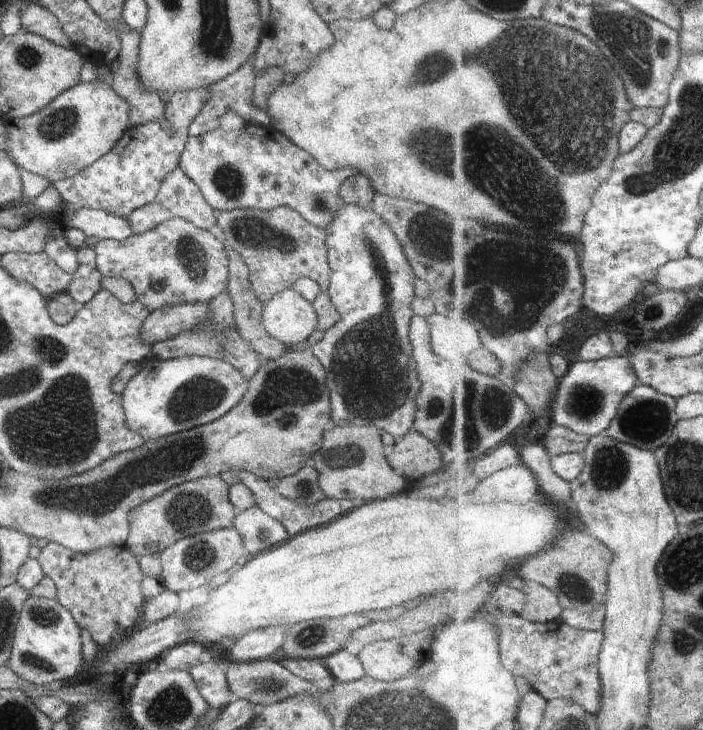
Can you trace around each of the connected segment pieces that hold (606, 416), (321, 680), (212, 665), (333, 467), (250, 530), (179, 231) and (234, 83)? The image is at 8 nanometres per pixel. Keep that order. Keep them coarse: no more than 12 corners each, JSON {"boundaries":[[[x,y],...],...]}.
{"boundaries":[[[628,354],[580,360],[560,384],[558,425],[607,434],[638,385]],[[319,659],[277,660],[293,675],[330,689],[336,681]],[[212,659],[188,668],[198,692],[213,709],[230,700],[224,671]],[[370,425],[331,426],[310,458],[327,497],[380,500],[406,478]],[[258,505],[237,511],[233,527],[247,557],[291,538]],[[183,218],[93,247],[149,313],[209,304],[229,258]],[[253,56],[208,87],[188,136],[218,129],[228,111],[246,123],[268,127],[269,114],[251,103]]]}

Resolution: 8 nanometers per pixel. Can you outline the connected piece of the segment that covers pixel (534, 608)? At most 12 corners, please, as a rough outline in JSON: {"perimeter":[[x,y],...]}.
{"perimeter":[[546,585],[528,588],[520,616],[537,623],[560,621],[564,607]]}

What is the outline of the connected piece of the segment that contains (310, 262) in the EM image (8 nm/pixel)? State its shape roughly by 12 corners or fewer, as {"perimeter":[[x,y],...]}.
{"perimeter":[[279,206],[214,210],[261,303],[330,286],[325,230]]}

